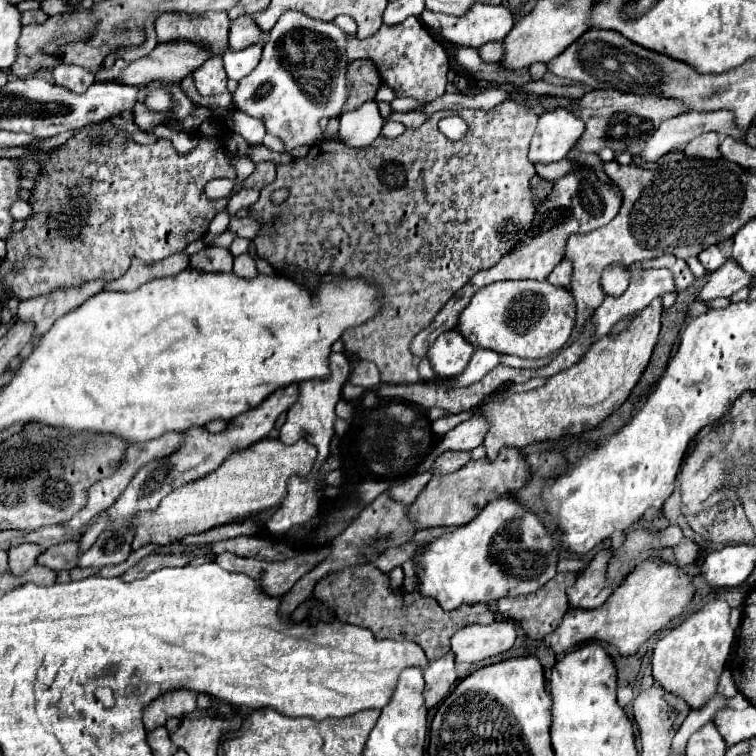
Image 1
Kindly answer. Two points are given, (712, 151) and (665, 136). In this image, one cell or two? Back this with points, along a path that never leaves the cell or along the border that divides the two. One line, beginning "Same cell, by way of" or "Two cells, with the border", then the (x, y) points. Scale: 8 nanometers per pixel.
Two cells, with the border (683, 150), (691, 140), (707, 132), (718, 132), (723, 138)

